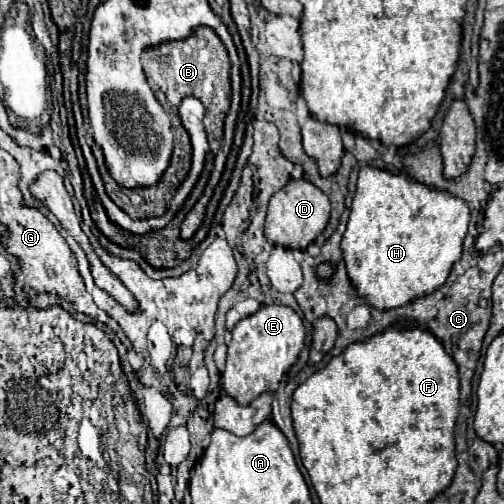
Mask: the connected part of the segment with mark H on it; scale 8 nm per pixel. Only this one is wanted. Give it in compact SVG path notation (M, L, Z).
M362 167L350 207L350 219L342 235L346 269L358 295L362 295L366 303L376 309L394 309L436 291L444 285L452 265L462 255L462 241L466 237L468 223L470 209L464 199L458 199L444 189L434 189L426 183L414 181L408 175L376 167Z

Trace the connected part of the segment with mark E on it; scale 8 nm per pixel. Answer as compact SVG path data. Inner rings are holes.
M262 305L256 313L240 319L232 329L222 389L242 405L248 405L264 391L276 391L282 377L298 359L304 347L304 335L300 315L286 305Z

